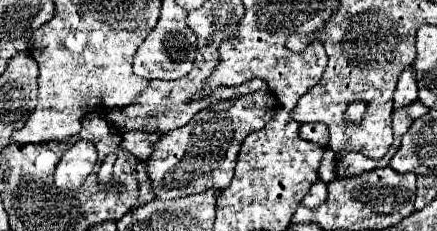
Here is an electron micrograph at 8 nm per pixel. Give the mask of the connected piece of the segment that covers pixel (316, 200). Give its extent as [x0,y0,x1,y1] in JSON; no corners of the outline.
[301,179,325,209]

